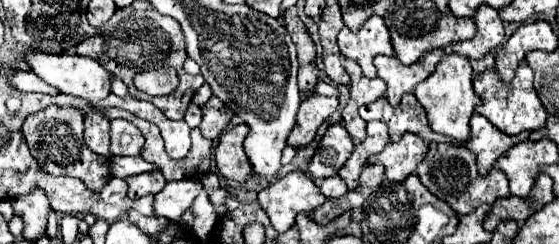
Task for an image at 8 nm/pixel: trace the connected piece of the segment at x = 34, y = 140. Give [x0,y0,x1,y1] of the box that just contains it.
[24,105,110,191]

